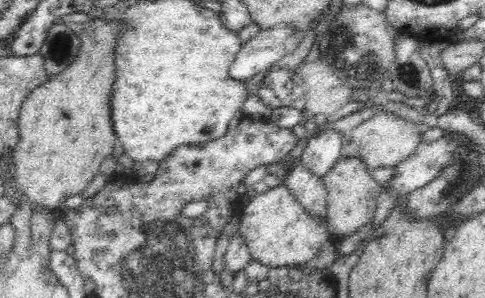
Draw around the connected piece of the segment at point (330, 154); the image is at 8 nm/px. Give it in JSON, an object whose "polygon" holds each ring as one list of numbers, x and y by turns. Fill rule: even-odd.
{"polygon":[[324,114,315,115,313,121,317,124,316,132,307,138,300,160,307,169,324,177,340,158,343,134,332,127]]}

